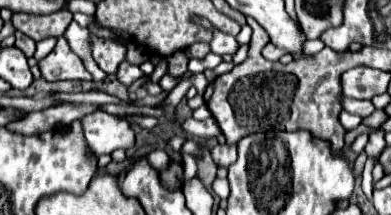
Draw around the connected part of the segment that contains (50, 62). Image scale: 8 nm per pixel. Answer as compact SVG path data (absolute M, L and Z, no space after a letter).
M64 38L58 40L56 48L40 60L40 72L44 80L92 80L82 60L70 50Z

